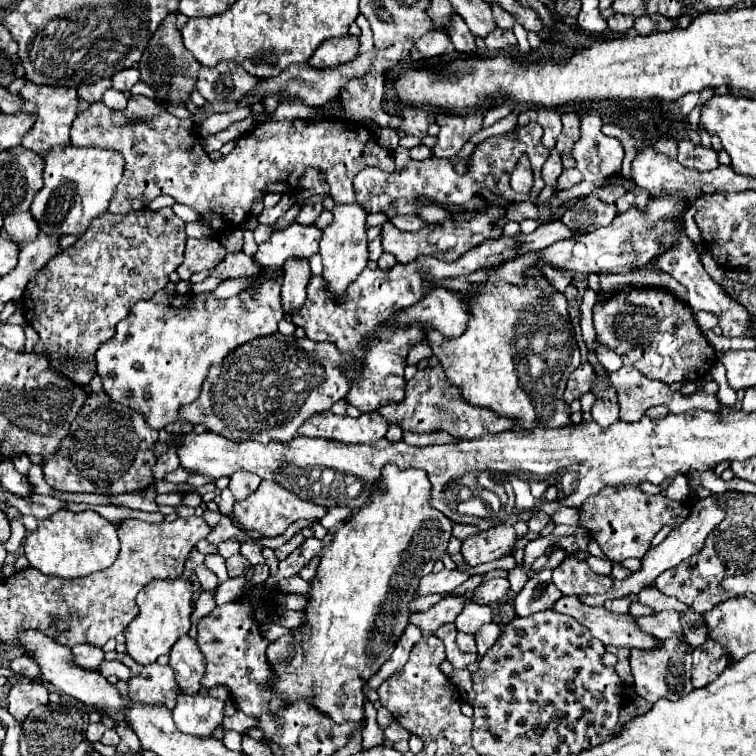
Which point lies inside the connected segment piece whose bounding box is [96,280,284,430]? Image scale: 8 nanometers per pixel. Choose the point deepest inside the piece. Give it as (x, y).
(157, 361)

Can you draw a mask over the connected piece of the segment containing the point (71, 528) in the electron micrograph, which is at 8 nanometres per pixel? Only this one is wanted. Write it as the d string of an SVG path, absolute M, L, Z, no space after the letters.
M58 510L56 514L40 522L38 530L30 532L24 540L24 554L30 566L46 576L58 578L80 578L104 570L114 564L118 552L120 542L116 536L116 526L92 510Z

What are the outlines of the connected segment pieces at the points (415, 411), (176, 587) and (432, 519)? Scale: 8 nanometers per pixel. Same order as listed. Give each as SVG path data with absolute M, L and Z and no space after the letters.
M442 366L418 370L416 376L406 382L404 400L400 404L386 404L378 412L380 412L380 416L384 416L384 420L388 424L398 424L404 432L444 430L444 432L448 432L456 438L462 438L462 440L474 440L474 438L480 438L484 434L500 434L504 430L514 428L512 420L504 420L486 408L470 406L462 398L460 390L448 382Z
M176 578L176 580L154 580L152 584L146 584L138 596L136 604L140 608L138 616L128 624L124 630L126 636L126 648L128 654L138 662L138 664L152 664L156 662L158 656L168 654L174 642L190 630L190 614L192 614L192 594L194 594L194 584L186 578Z
M384 466L382 482L372 488L368 504L352 514L334 534L330 546L322 550L320 566L312 580L312 590L308 592L310 602L304 608L306 626L268 646L268 660L276 670L274 692L280 696L280 700L272 700L272 710L278 710L282 702L306 700L338 724L364 718L363 694L360 692L366 681L363 678L370 679L390 659L408 624L408 602L416 598L420 578L432 572L434 562L446 552L452 536L454 522L440 510L432 508L430 492L432 488L424 470Z

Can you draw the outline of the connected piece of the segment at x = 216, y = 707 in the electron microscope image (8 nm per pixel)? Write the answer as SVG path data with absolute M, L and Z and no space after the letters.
M198 692L196 696L180 694L172 714L180 732L192 736L214 736L216 728L222 726L224 702L210 698L206 692Z

